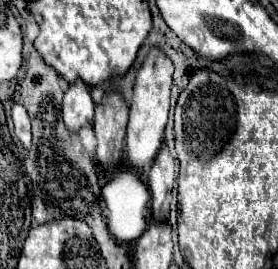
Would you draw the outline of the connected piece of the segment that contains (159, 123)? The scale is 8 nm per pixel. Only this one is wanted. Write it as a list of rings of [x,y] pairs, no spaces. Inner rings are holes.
[[[151,47],[149,55],[145,57],[143,65],[137,71],[133,99],[131,99],[131,107],[129,107],[129,123],[127,123],[125,141],[127,141],[127,161],[135,169],[147,171],[163,143],[163,131],[165,131],[167,113],[169,113],[171,85],[173,85],[173,61],[159,47]]]

